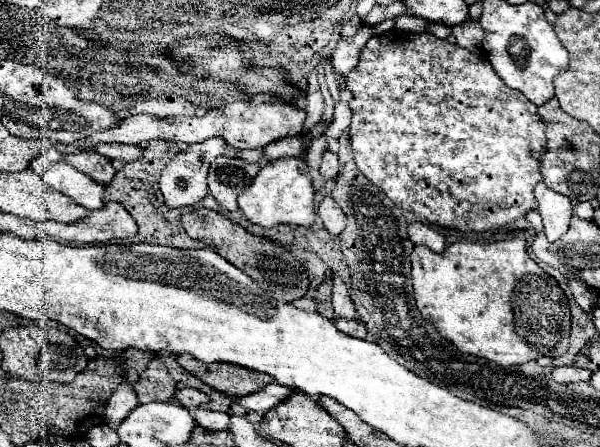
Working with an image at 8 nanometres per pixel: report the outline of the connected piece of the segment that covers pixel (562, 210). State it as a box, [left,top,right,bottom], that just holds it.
[533,182,573,242]

